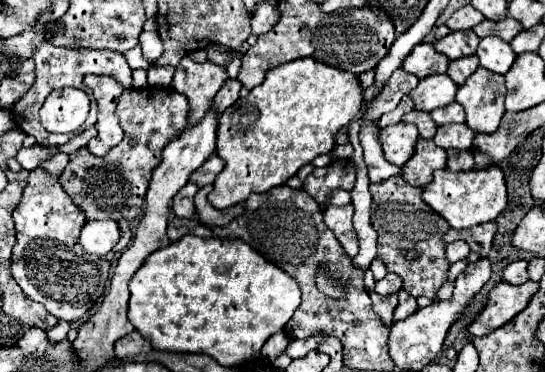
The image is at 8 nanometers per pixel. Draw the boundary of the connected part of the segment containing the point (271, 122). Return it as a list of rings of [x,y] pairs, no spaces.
[[[312,57],[294,59],[290,63],[268,69],[264,83],[254,87],[248,97],[230,105],[218,119],[216,155],[224,161],[224,169],[214,181],[208,203],[216,209],[228,209],[246,201],[250,193],[266,193],[268,189],[286,183],[302,165],[312,163],[314,157],[334,149],[334,135],[354,117],[358,117],[362,101],[362,89],[356,75],[328,67]]]

